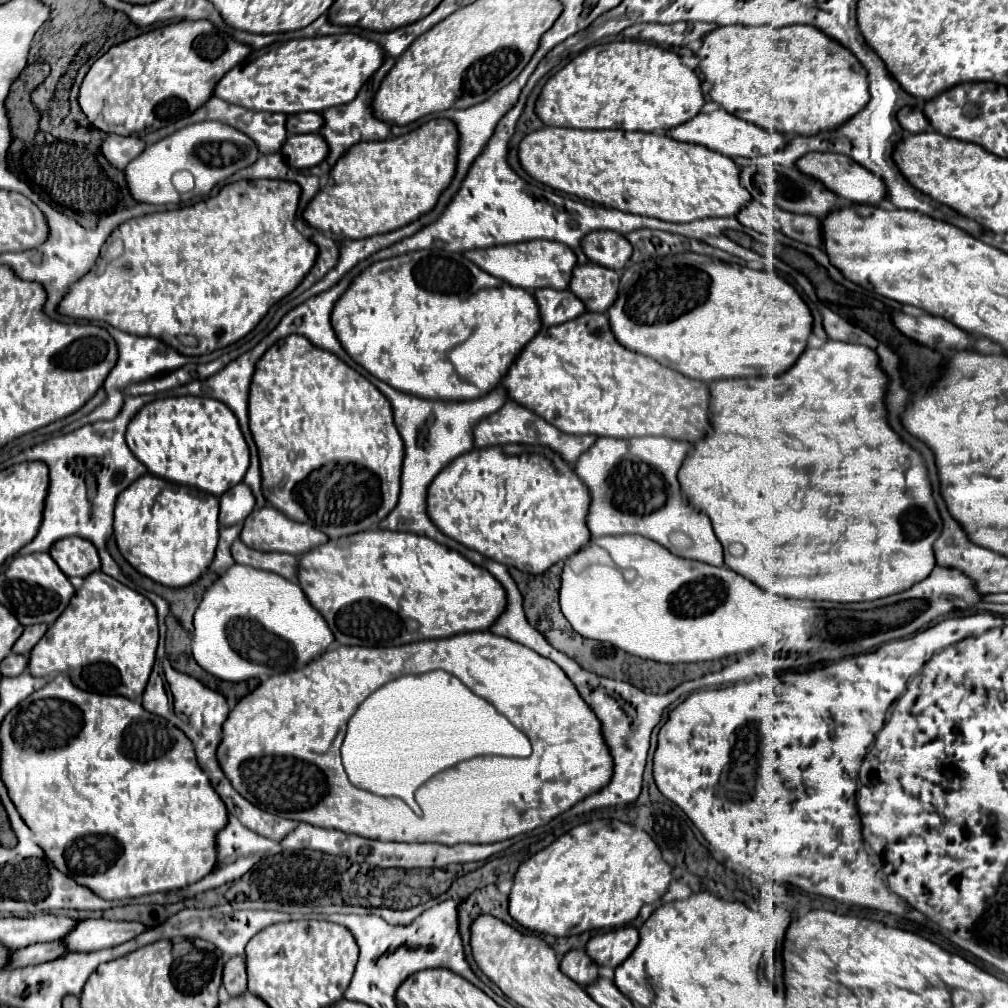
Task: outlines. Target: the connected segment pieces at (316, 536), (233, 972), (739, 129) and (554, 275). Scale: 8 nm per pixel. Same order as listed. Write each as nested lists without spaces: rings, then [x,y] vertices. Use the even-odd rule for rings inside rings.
[[[264,506],[260,510],[254,510],[244,520],[244,528],[240,532],[240,540],[248,548],[254,548],[254,550],[288,552],[288,554],[294,554],[294,556],[302,556],[304,552],[324,544],[328,540],[328,536],[324,536],[324,532],[316,532],[316,528],[312,528],[310,524],[300,524],[300,522],[290,520],[282,512],[276,512],[276,508],[272,508],[272,506]]]
[[[234,956],[224,964],[224,988],[230,996],[246,992],[246,964],[242,956]]]
[[[714,110],[714,112],[700,112],[696,114],[692,120],[670,128],[670,132],[666,132],[668,136],[672,136],[674,140],[680,142],[692,142],[692,144],[700,144],[706,146],[710,150],[722,152],[724,156],[746,156],[746,158],[754,158],[754,156],[764,156],[764,154],[772,154],[776,152],[776,148],[782,148],[786,144],[786,140],[780,134],[772,134],[756,124],[744,122],[742,118],[728,114],[726,110]]]
[[[532,240],[532,242],[504,244],[504,246],[492,246],[482,250],[468,250],[462,256],[474,262],[484,272],[504,280],[506,284],[518,286],[530,292],[546,286],[552,286],[556,290],[568,288],[568,280],[572,278],[572,268],[576,266],[576,254],[568,246],[560,242],[548,242],[548,240]]]

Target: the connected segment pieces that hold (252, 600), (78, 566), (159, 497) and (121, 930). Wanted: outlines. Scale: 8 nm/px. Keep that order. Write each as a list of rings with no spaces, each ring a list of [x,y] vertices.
[[[232,564],[206,590],[194,614],[192,654],[196,662],[206,672],[230,682],[242,682],[248,678],[268,678],[284,670],[300,668],[300,662],[308,664],[314,656],[320,656],[320,652],[326,652],[326,648],[332,642],[334,642],[334,636],[332,632],[328,632],[324,618],[320,616],[320,612],[316,612],[316,608],[312,608],[312,604],[308,604],[308,598],[304,596],[298,584],[288,582],[282,576],[276,576],[274,572],[256,570],[252,566]]]
[[[78,536],[56,540],[48,550],[48,554],[66,576],[86,578],[88,574],[100,568],[100,558],[96,548],[88,540]]]
[[[144,474],[116,500],[114,540],[120,554],[144,576],[164,586],[192,584],[212,562],[218,532],[218,498]]]
[[[80,920],[64,938],[68,952],[96,952],[100,948],[118,946],[136,938],[146,926],[140,922],[110,922],[110,920]]]

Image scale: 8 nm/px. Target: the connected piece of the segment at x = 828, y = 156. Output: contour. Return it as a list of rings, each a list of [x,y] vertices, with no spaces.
[[[808,152],[796,162],[796,168],[800,168],[800,172],[804,172],[804,174],[808,174],[812,178],[818,178],[830,192],[834,192],[836,196],[846,198],[850,202],[878,206],[878,204],[882,204],[886,200],[884,182],[878,176],[872,176],[872,172],[868,172],[866,168],[862,168],[860,164],[856,164],[852,158],[848,158],[844,154]]]

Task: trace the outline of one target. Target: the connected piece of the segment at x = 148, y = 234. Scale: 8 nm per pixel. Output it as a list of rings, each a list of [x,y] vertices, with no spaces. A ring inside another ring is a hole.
[[[238,180],[238,182],[230,182],[230,184],[222,186],[216,196],[212,196],[208,200],[200,200],[200,202],[196,202],[192,206],[184,206],[184,208],[170,210],[170,212],[154,212],[154,214],[146,214],[146,216],[140,216],[140,218],[126,220],[110,236],[110,240],[120,238],[124,242],[122,256],[116,258],[112,264],[108,264],[108,268],[104,270],[102,276],[96,278],[94,270],[90,270],[76,284],[72,284],[68,288],[68,292],[66,292],[66,296],[60,300],[58,312],[66,314],[66,316],[72,316],[72,318],[102,320],[102,322],[106,322],[106,324],[110,324],[110,326],[126,332],[126,334],[132,334],[132,336],[152,336],[152,338],[164,342],[166,346],[174,348],[176,352],[184,354],[184,356],[200,356],[200,354],[212,352],[216,348],[228,346],[228,344],[244,338],[264,318],[264,314],[270,310],[270,306],[274,302],[278,302],[280,298],[290,294],[304,280],[304,276],[310,272],[310,268],[316,262],[318,248],[294,228],[294,216],[296,216],[296,208],[298,208],[298,198],[300,198],[300,186],[296,182],[284,182],[284,180]]]

